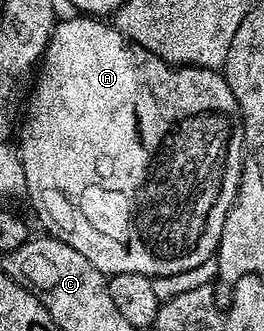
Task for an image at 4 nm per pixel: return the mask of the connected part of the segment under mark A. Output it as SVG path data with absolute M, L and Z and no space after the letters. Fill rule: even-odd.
M77 16L65 22L57 21L52 28L48 47L44 50L26 102L28 119L19 123L18 151L25 170L25 191L27 197L32 197L34 205L41 206L48 213L47 233L86 256L104 275L138 272L161 278L181 274L190 268L205 265L215 255L222 236L222 224L226 224L226 216L236 201L240 174L244 171L244 123L240 105L234 100L234 92L230 92L228 81L219 69L164 62L158 55L129 42L115 25L108 23L107 26L104 22L107 21L96 16Z

